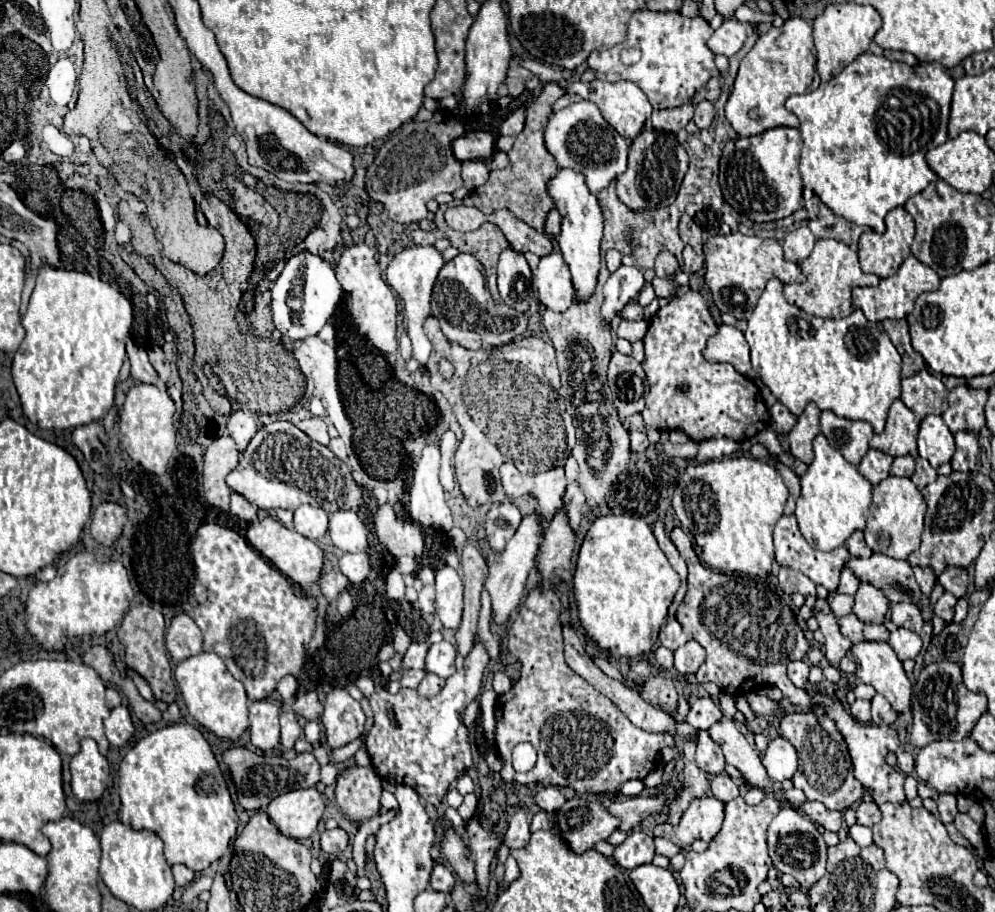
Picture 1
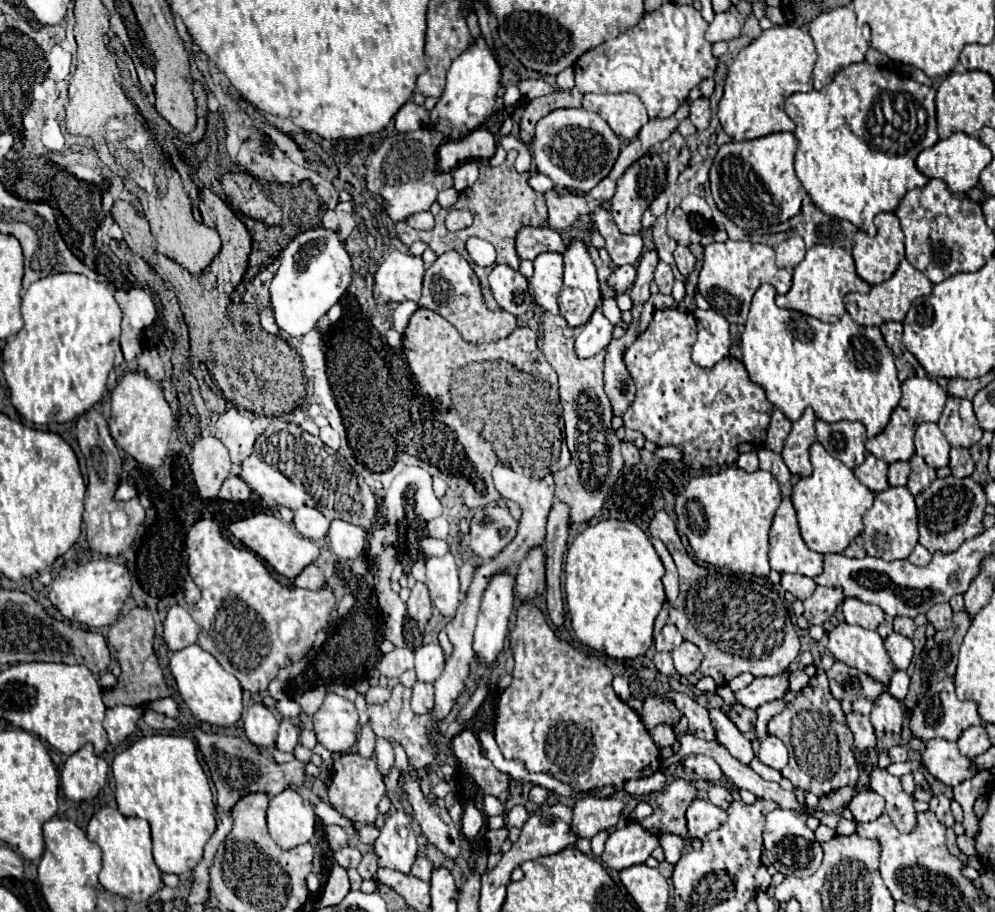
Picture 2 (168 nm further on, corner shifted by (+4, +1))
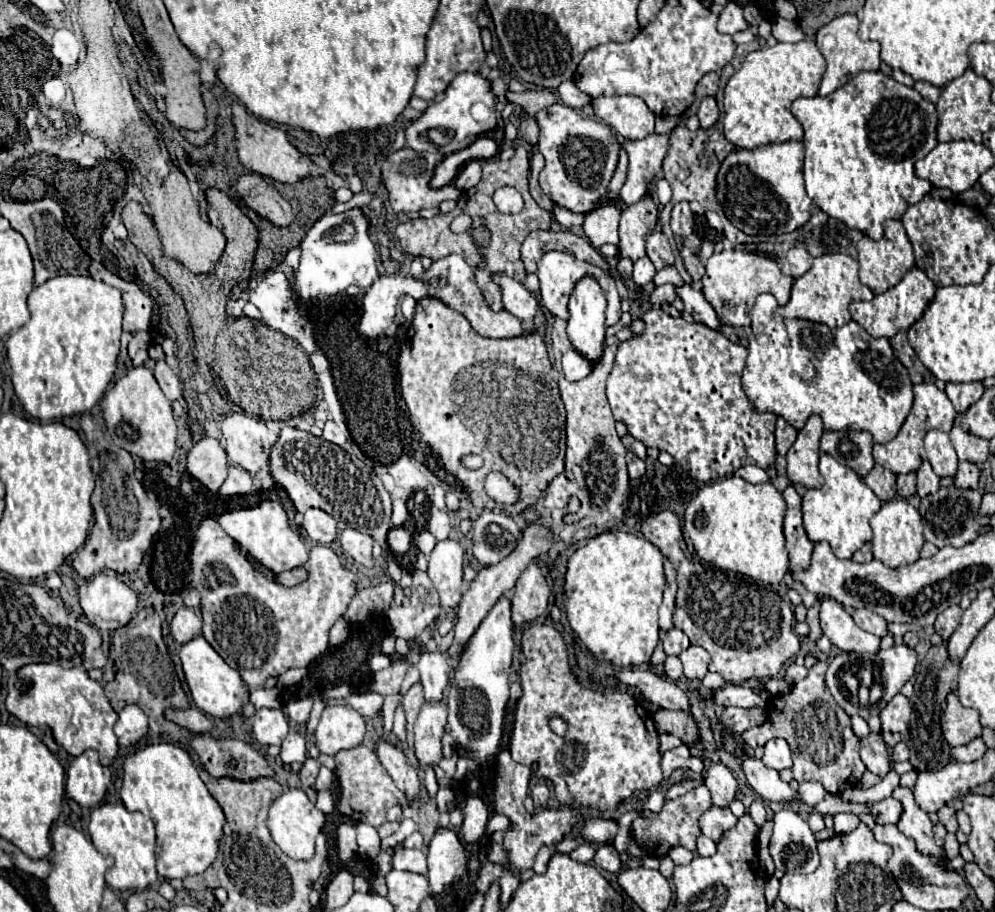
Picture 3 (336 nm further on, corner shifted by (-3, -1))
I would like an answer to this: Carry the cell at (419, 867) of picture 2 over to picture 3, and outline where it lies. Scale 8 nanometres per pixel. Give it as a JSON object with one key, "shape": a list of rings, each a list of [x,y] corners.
{"shape":[[[403,849],[403,851],[397,851],[393,867],[425,875],[427,873],[427,855],[425,855],[423,849]]]}

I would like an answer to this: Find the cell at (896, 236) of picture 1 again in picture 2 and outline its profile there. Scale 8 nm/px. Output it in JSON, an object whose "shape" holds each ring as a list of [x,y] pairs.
{"shape":[[[880,213],[874,217],[874,225],[878,229],[876,237],[870,239],[864,231],[858,231],[854,237],[854,249],[852,257],[856,267],[856,273],[860,279],[864,279],[868,285],[878,285],[894,275],[900,261],[904,259],[904,233],[900,229],[900,221],[894,213]]]}

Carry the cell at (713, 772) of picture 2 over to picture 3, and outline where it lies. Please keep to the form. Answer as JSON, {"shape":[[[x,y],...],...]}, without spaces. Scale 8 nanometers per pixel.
{"shape":[[[713,763],[705,771],[705,785],[711,791],[713,805],[717,807],[729,807],[729,803],[735,799],[737,781],[727,765]]]}

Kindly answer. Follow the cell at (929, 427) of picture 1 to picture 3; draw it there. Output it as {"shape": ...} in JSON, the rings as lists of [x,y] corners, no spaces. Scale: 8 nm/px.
{"shape":[[[927,431],[925,451],[933,471],[939,477],[953,477],[957,473],[957,453],[945,431]]]}

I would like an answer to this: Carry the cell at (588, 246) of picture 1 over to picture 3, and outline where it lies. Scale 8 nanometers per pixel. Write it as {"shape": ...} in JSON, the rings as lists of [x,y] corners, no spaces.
{"shape":[[[585,275],[581,277],[577,283],[575,283],[575,289],[571,293],[571,299],[569,299],[569,321],[567,321],[567,335],[573,343],[573,347],[585,355],[587,359],[593,359],[597,361],[601,357],[601,351],[603,351],[603,339],[605,339],[605,307],[607,307],[607,301],[605,301],[605,295],[603,295],[603,289],[601,285],[597,283],[595,277],[591,275]]]}

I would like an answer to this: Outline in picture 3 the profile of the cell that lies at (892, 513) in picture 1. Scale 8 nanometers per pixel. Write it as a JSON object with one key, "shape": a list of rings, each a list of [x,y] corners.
{"shape":[[[895,497],[891,501],[885,501],[881,509],[871,517],[871,529],[873,529],[873,557],[885,563],[887,567],[901,567],[907,563],[915,563],[919,559],[921,547],[925,543],[923,539],[923,523],[919,511],[903,497]]]}

